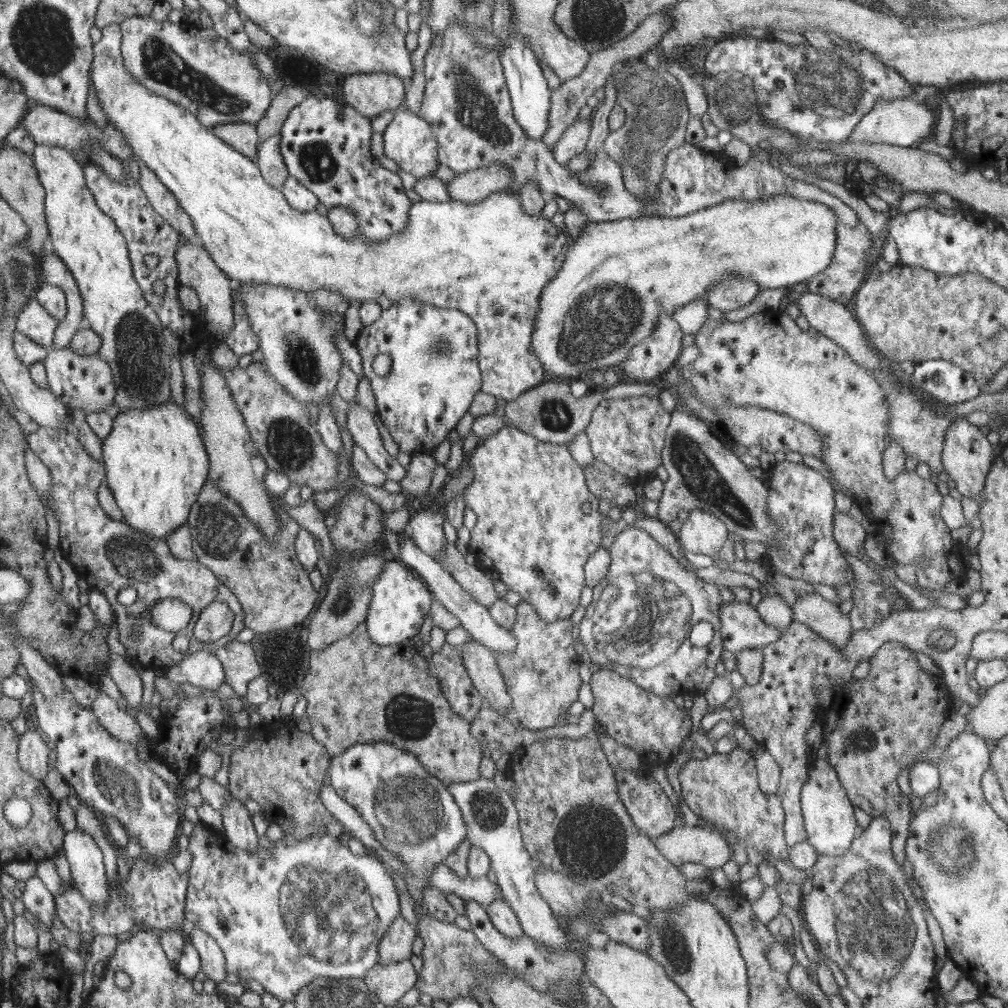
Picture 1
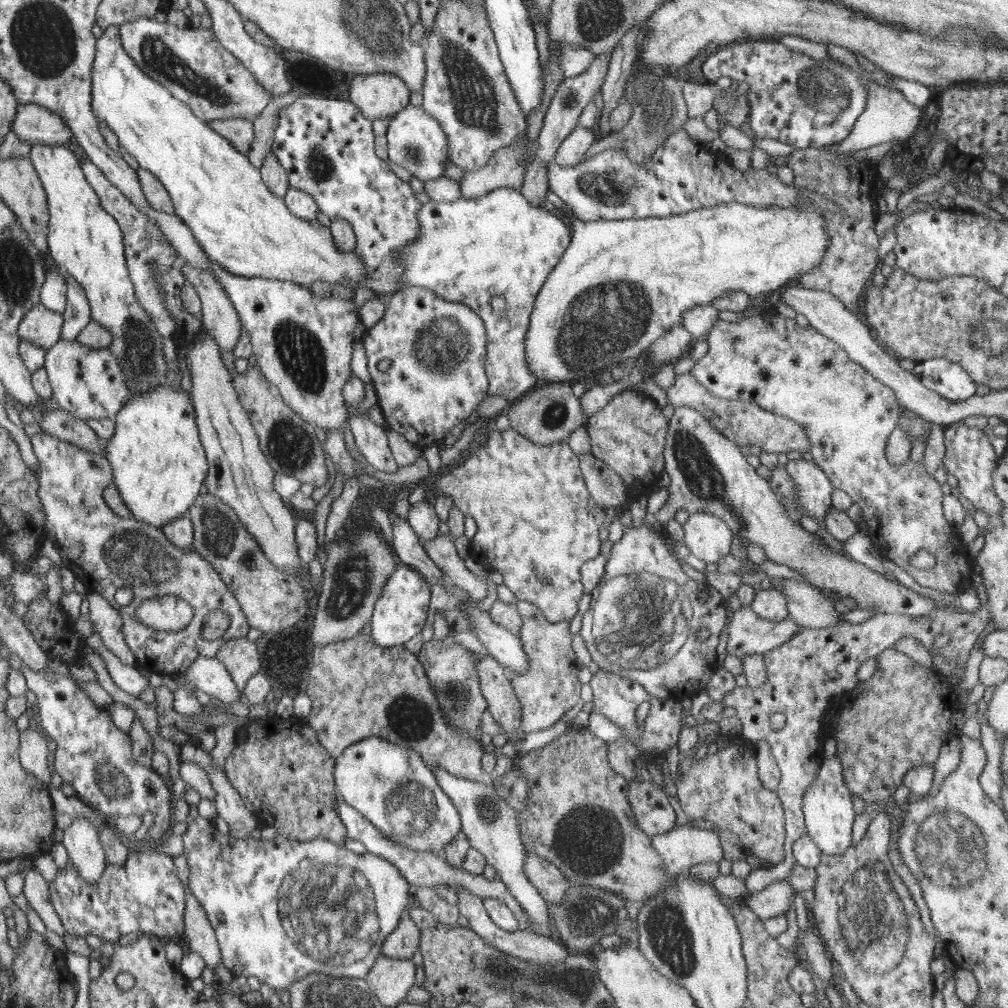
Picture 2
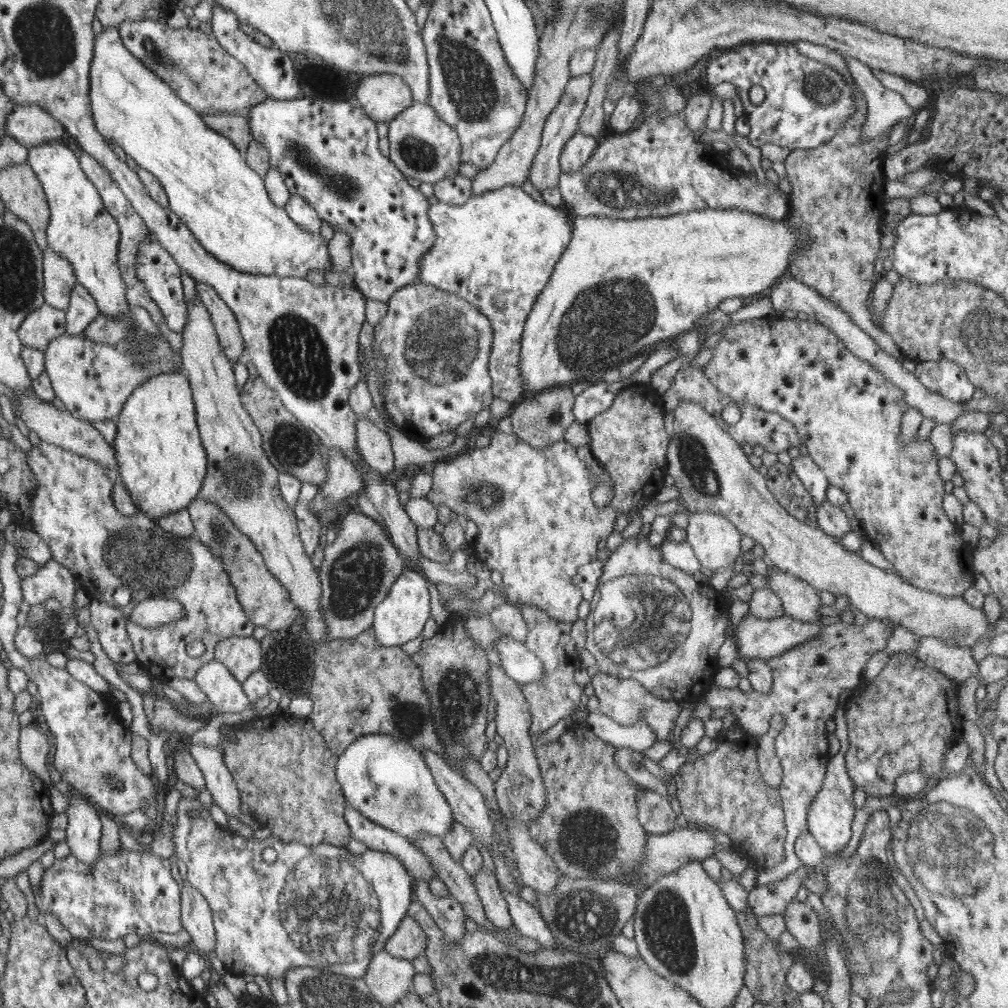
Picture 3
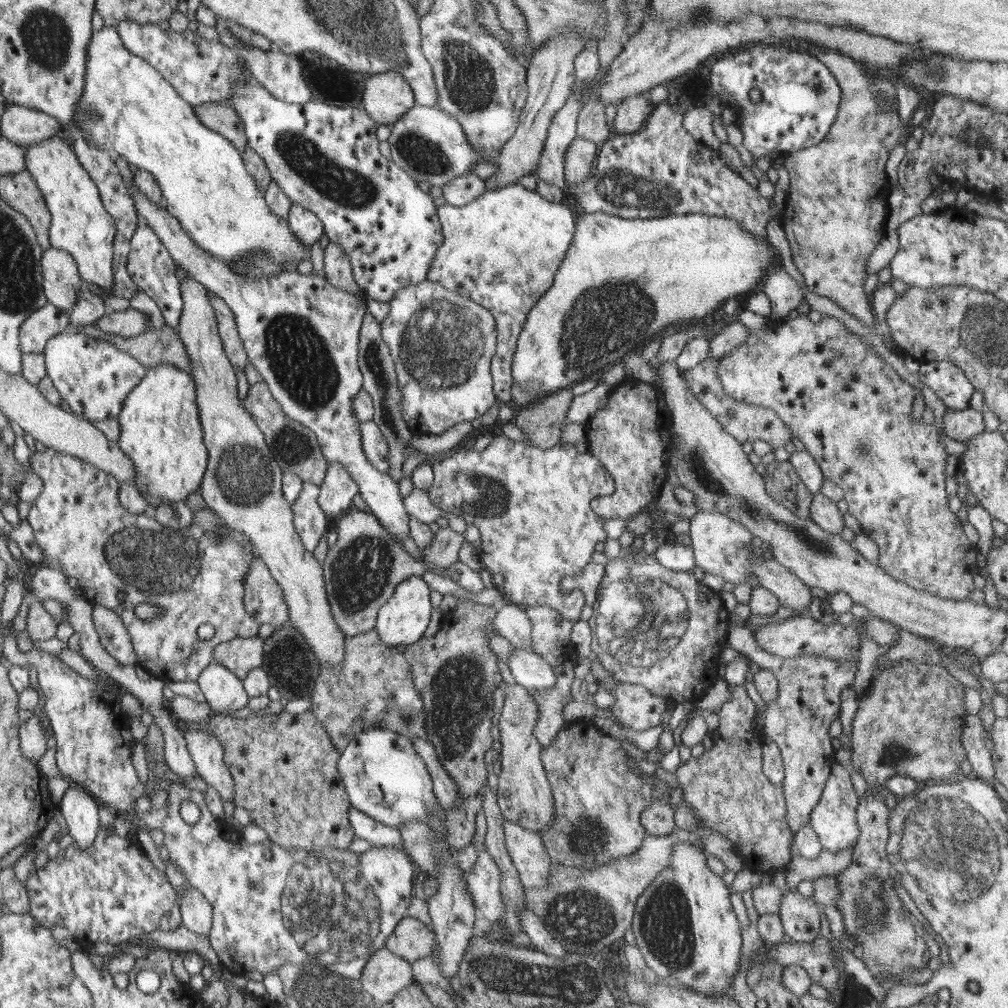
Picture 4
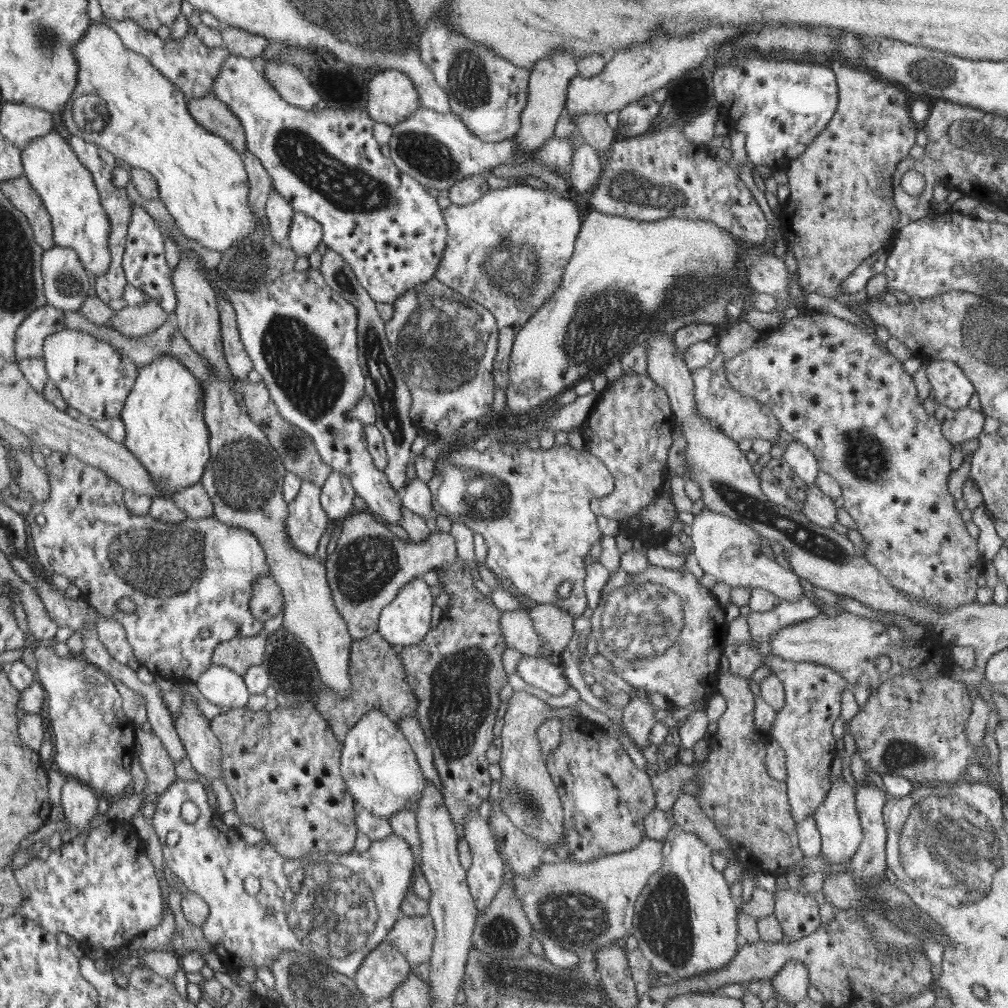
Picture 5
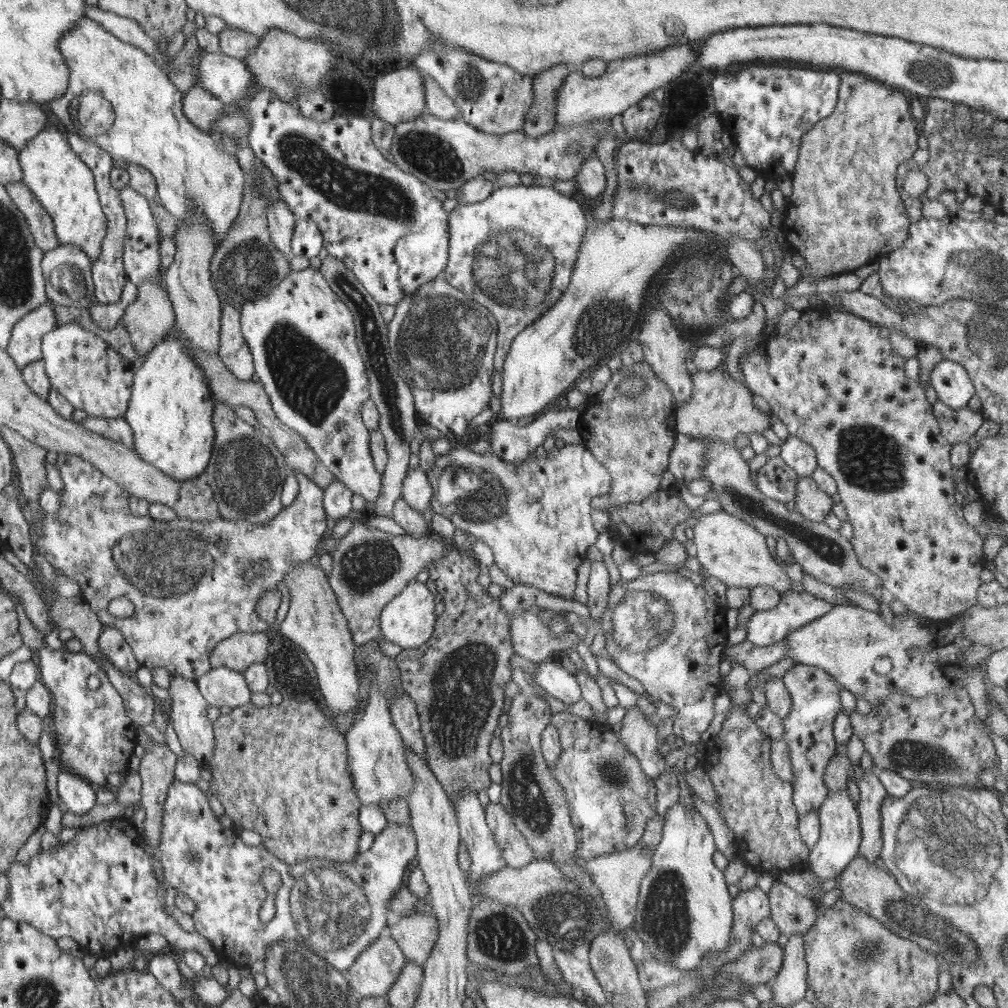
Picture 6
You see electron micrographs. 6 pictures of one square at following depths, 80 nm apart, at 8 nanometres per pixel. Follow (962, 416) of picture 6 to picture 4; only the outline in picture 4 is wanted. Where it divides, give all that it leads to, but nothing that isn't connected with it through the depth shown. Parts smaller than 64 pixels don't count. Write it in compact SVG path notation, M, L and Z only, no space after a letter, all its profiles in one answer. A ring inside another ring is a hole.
M972 408L960 411L947 409L943 416L943 426L946 436L960 442L985 431L982 412Z

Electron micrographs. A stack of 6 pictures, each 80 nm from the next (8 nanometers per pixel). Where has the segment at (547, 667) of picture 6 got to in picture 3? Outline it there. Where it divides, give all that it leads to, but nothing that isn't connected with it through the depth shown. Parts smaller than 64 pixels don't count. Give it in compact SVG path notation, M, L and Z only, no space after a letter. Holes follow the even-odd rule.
M502 634L494 651L500 654L505 672L521 685L540 682L545 676L542 660L535 652L526 648L524 643L514 640L512 636Z

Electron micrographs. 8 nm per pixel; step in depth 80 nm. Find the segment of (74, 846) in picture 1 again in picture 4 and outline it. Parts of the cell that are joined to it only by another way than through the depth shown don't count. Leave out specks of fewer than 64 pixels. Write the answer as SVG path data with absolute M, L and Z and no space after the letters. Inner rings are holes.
M72 784L66 790L59 809L74 844L83 849L92 846L101 825L98 820L99 803L80 785Z

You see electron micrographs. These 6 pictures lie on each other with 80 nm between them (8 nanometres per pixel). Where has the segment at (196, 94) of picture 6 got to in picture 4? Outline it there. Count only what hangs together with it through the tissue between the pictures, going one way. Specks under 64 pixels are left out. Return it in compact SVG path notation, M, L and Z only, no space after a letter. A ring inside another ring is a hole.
M212 101L193 107L201 123L227 137L242 152L248 149L245 123L236 109L226 101Z

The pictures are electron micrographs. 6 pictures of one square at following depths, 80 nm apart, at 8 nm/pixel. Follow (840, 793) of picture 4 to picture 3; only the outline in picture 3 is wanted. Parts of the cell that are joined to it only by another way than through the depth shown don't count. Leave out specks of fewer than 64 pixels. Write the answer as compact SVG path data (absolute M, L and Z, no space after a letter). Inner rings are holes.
M850 691L850 698L848 700L838 700L836 712L832 715L834 723L836 723L836 731L834 734L840 741L839 753L832 757L826 765L826 775L818 795L814 797L814 801L810 804L808 809L807 823L808 831L813 834L816 842L823 848L826 854L836 854L844 850L844 847L850 842L852 836L852 824L854 824L854 817L856 816L856 806L853 800L853 791L855 790L850 776L845 766L845 755L849 749L848 743L848 727L845 718L845 712L850 708L854 692Z

